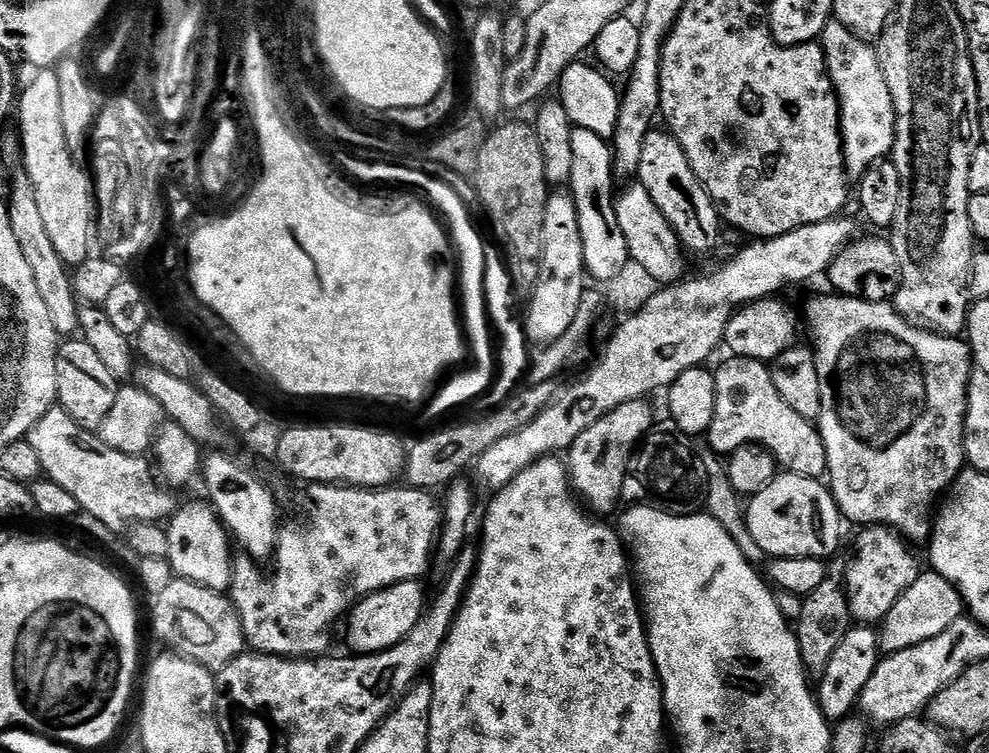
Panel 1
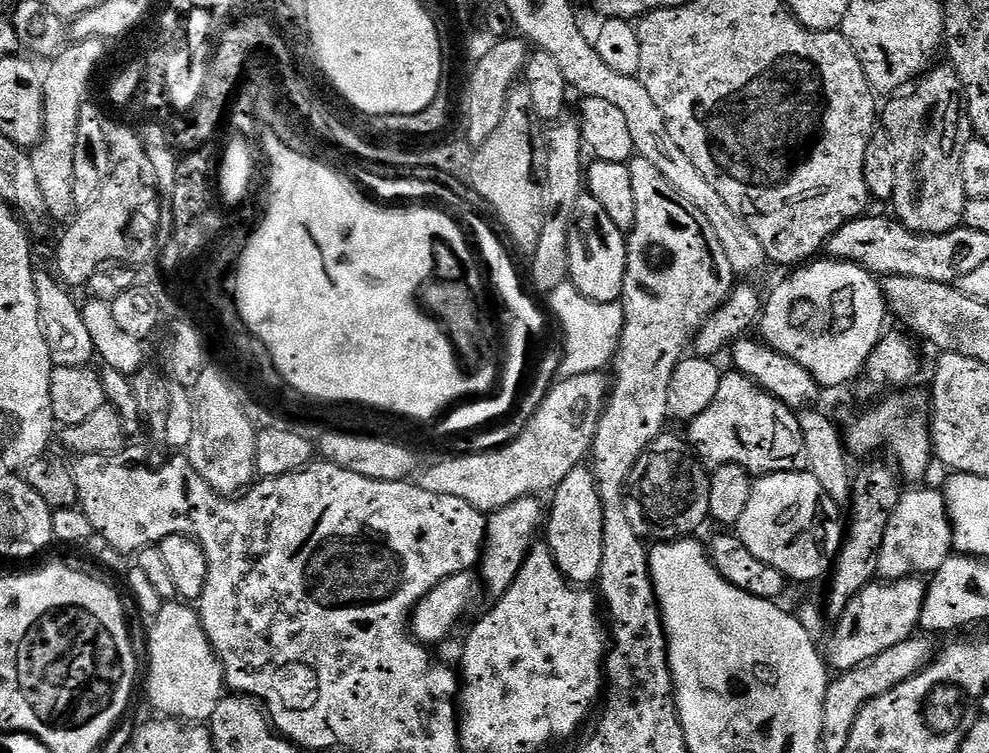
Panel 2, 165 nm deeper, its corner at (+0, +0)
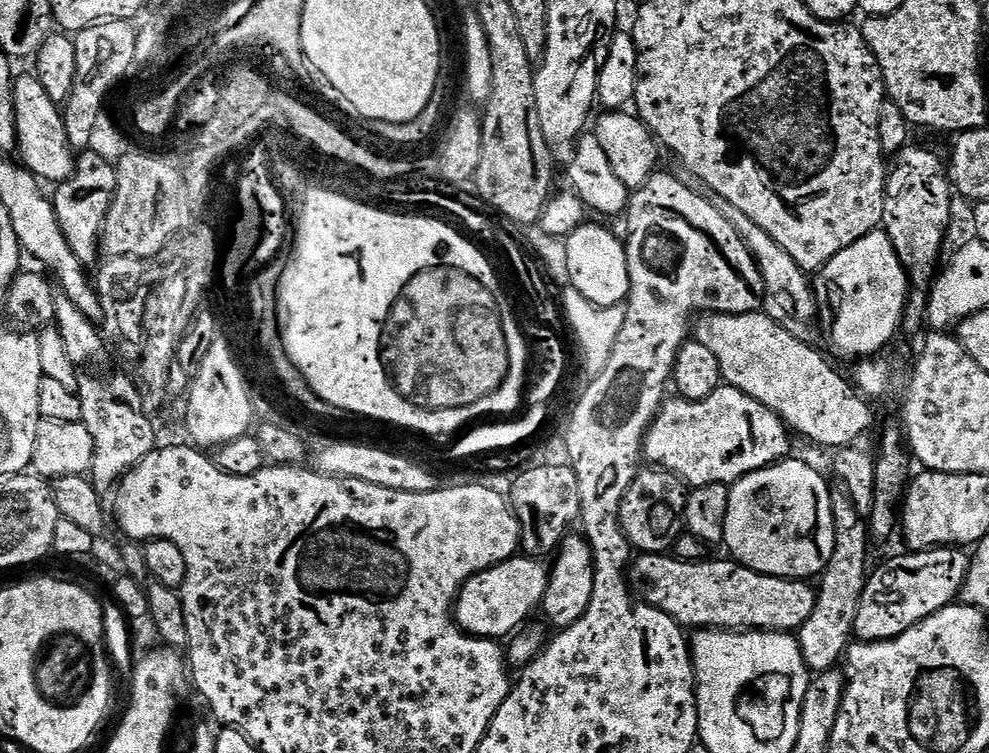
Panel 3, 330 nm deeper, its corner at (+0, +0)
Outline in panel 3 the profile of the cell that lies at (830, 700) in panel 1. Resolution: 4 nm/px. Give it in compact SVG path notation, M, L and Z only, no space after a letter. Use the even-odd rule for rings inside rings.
M963 547L931 548L925 552L905 551L903 555L886 561L877 572L875 569L869 575L868 584L864 587L864 593L858 602L858 618L854 633L857 641L893 640L898 634L910 630L918 622L930 618L930 614L953 603L963 590L970 559L969 553Z

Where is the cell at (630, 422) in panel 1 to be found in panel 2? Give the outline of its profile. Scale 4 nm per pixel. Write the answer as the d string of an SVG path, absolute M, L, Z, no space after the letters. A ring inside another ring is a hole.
M591 467L570 470L566 478L551 493L552 508L546 512L546 547L563 576L577 586L592 586L600 579L602 570L602 498L598 494L596 476Z

